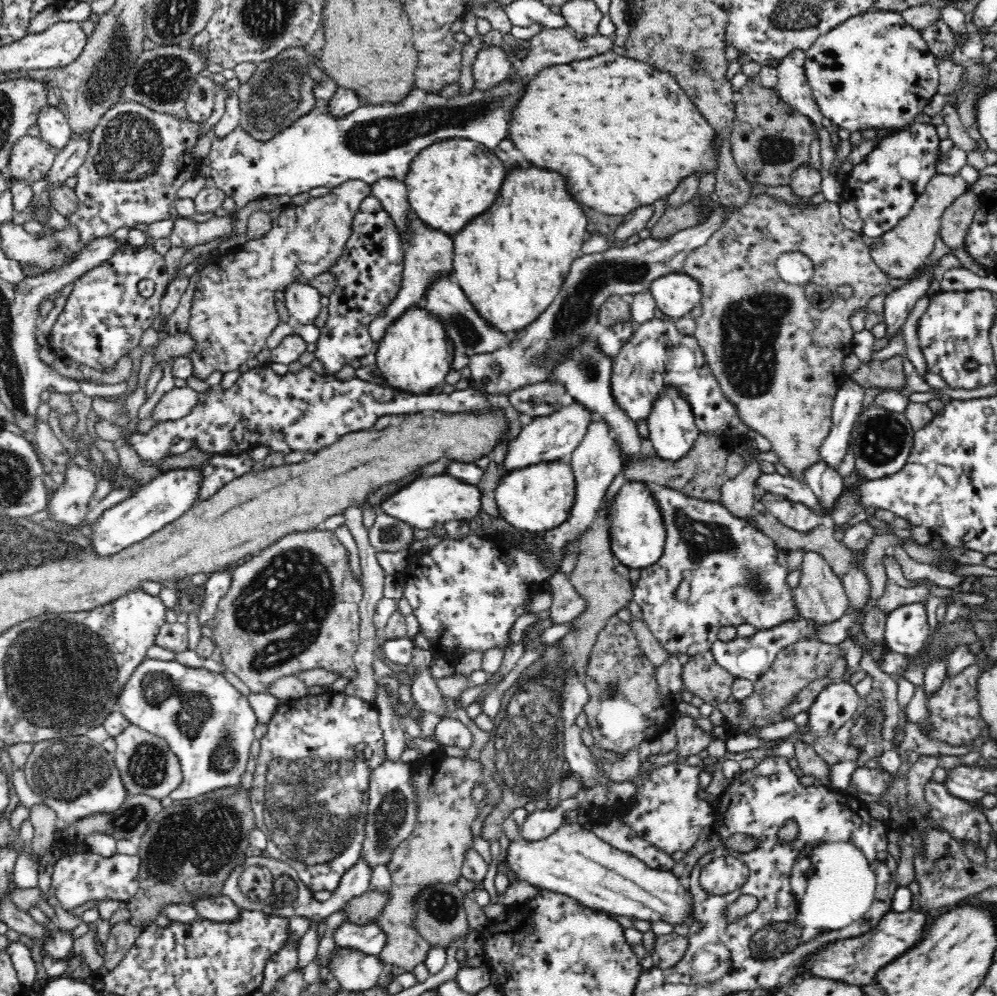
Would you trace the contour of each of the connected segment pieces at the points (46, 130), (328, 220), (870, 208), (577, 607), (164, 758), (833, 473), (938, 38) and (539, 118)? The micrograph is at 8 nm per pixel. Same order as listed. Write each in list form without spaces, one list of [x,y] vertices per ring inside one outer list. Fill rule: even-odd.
[[[46,104],[40,108],[37,116],[36,124],[39,127],[41,137],[58,151],[66,148],[72,136],[72,127],[60,109]]]
[[[350,180],[338,188],[330,189],[322,197],[310,198],[303,206],[294,206],[282,211],[274,222],[271,232],[260,239],[252,239],[230,254],[221,255],[221,261],[208,264],[192,298],[190,318],[186,334],[194,343],[194,350],[186,354],[192,365],[192,376],[206,381],[212,372],[234,372],[246,360],[256,358],[266,347],[266,340],[278,326],[276,292],[284,291],[295,283],[310,285],[310,282],[329,272],[345,252],[348,240],[352,237],[354,218],[361,203],[370,194],[371,186],[358,180]]]
[[[914,123],[902,132],[892,133],[884,137],[866,158],[853,166],[842,184],[841,198],[852,202],[859,211],[862,220],[862,235],[881,238],[886,232],[893,230],[908,214],[911,214],[920,196],[924,194],[928,182],[938,173],[938,164],[943,158],[940,151],[940,136],[931,123]]]
[[[562,570],[550,578],[549,591],[552,596],[549,608],[552,624],[569,624],[582,612],[585,602],[575,593],[572,583]]]
[[[131,724],[123,734],[114,738],[114,742],[116,742],[117,746],[115,762],[119,770],[122,771],[122,779],[126,783],[128,794],[148,795],[162,800],[162,798],[170,796],[170,793],[178,788],[182,780],[180,763],[178,763],[178,759],[170,751],[162,737],[155,737]]]
[[[822,461],[810,466],[810,469],[804,472],[804,476],[807,477],[805,483],[814,493],[819,512],[821,512],[823,522],[826,523],[828,522],[828,512],[834,508],[841,490],[844,490],[843,478],[840,477],[838,471]]]
[[[942,16],[922,27],[919,36],[926,42],[930,52],[938,61],[951,58],[956,48],[964,48],[972,40],[972,34],[968,34],[967,31],[962,36],[958,36]]]
[[[612,51],[593,56],[592,58],[578,59],[567,63],[554,63],[552,66],[542,67],[530,80],[526,81],[524,98],[518,102],[518,106],[512,110],[516,114],[510,114],[510,126],[508,126],[508,137],[514,142],[516,148],[524,152],[524,158],[530,160],[536,166],[548,166],[556,170],[566,180],[566,192],[574,198],[578,204],[586,204],[594,210],[610,216],[626,216],[640,206],[652,205],[664,196],[668,196],[678,186],[678,182],[692,174],[694,170],[714,173],[718,164],[718,154],[711,150],[711,140],[715,130],[703,117],[703,114],[690,100],[688,93],[676,81],[668,71],[658,70],[656,67],[633,59],[625,55],[618,55]]]

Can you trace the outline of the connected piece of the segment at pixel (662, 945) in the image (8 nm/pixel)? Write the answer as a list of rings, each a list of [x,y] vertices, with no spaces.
[[[678,932],[657,934],[654,938],[654,953],[651,956],[654,968],[666,970],[674,967],[685,955],[688,944],[688,936],[680,936]]]

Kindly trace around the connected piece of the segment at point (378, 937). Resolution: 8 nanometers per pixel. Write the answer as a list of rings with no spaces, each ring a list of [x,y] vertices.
[[[344,920],[338,928],[334,928],[332,940],[337,948],[344,947],[378,955],[385,945],[385,934],[375,922],[364,924]]]

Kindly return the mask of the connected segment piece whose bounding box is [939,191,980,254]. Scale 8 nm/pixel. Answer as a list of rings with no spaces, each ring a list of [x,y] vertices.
[[[967,191],[956,198],[956,201],[944,212],[939,234],[940,240],[948,247],[950,253],[954,254],[957,249],[963,247],[966,232],[979,206],[977,195]]]

